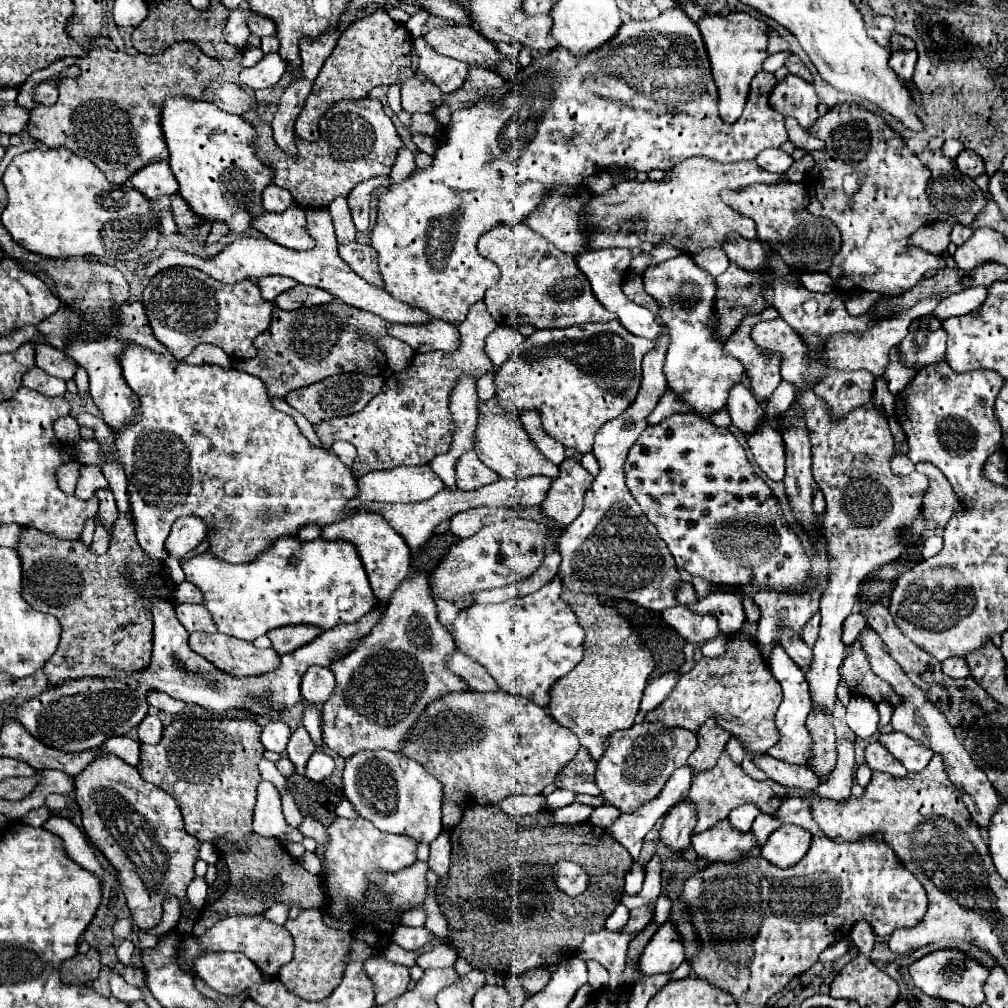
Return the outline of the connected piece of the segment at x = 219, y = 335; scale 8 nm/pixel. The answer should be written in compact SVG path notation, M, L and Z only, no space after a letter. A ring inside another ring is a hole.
M176 266L150 278L144 290L144 308L154 336L170 348L176 358L186 358L198 344L220 346L230 358L254 358L254 338L262 334L272 320L274 304L260 296L260 288L252 280L224 284L208 274Z

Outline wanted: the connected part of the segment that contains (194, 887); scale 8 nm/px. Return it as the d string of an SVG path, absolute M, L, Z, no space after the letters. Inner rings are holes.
M194 880L194 882L188 886L188 900L190 900L190 904L192 904L196 910L200 910L200 908L204 906L206 890L208 890L208 886L206 886L206 882L202 882L202 880Z

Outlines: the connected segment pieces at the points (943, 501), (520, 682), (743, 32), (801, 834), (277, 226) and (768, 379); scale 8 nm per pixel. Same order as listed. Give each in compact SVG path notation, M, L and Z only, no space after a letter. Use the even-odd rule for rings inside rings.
M916 464L916 470L924 472L930 480L930 486L928 486L928 490L924 494L924 502L922 502L924 518L930 524L944 528L948 524L948 520L952 518L952 514L964 510L964 504L956 498L950 482L946 480L946 476L936 466Z
M552 580L542 586L538 592L528 596L516 596L500 604L474 604L454 620L454 642L456 646L480 662L490 676L498 682L498 686L506 692L520 694L530 698L532 702L540 704L542 708L548 706L548 690L550 686L564 674L568 674L580 660L582 660L582 644L584 644L584 630L578 626L574 612L560 600L562 584L560 580Z
M730 12L726 16L720 14L706 14L698 22L708 60L710 70L716 80L718 88L718 108L720 118L724 124L734 124L746 104L750 80L762 70L762 62L768 58L768 24L764 20L752 18L748 12Z
M780 826L770 834L766 844L760 846L760 854L778 868L790 868L808 852L810 840L812 836L800 826Z
M292 204L292 208L288 208L282 214L264 212L254 220L252 226L272 242L280 246L284 244L284 248L292 250L314 248L314 240L306 230L306 208L300 208L300 204Z
M772 306L760 314L746 314L740 328L728 340L724 340L726 352L736 356L744 364L746 374L752 378L750 390L762 402L766 402L772 396L772 392L778 388L778 384L782 380L780 378L782 356L780 354L768 354L762 348L758 348L754 344L754 340L750 338L750 332L760 320L778 318L778 316L780 316L778 310Z

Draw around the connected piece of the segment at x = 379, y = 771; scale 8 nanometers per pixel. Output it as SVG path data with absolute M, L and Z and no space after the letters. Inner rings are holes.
M372 750L348 758L344 768L342 792L350 800L358 816L370 820L382 832L406 834L418 842L428 844L442 832L440 784L418 762L408 760L400 752Z

